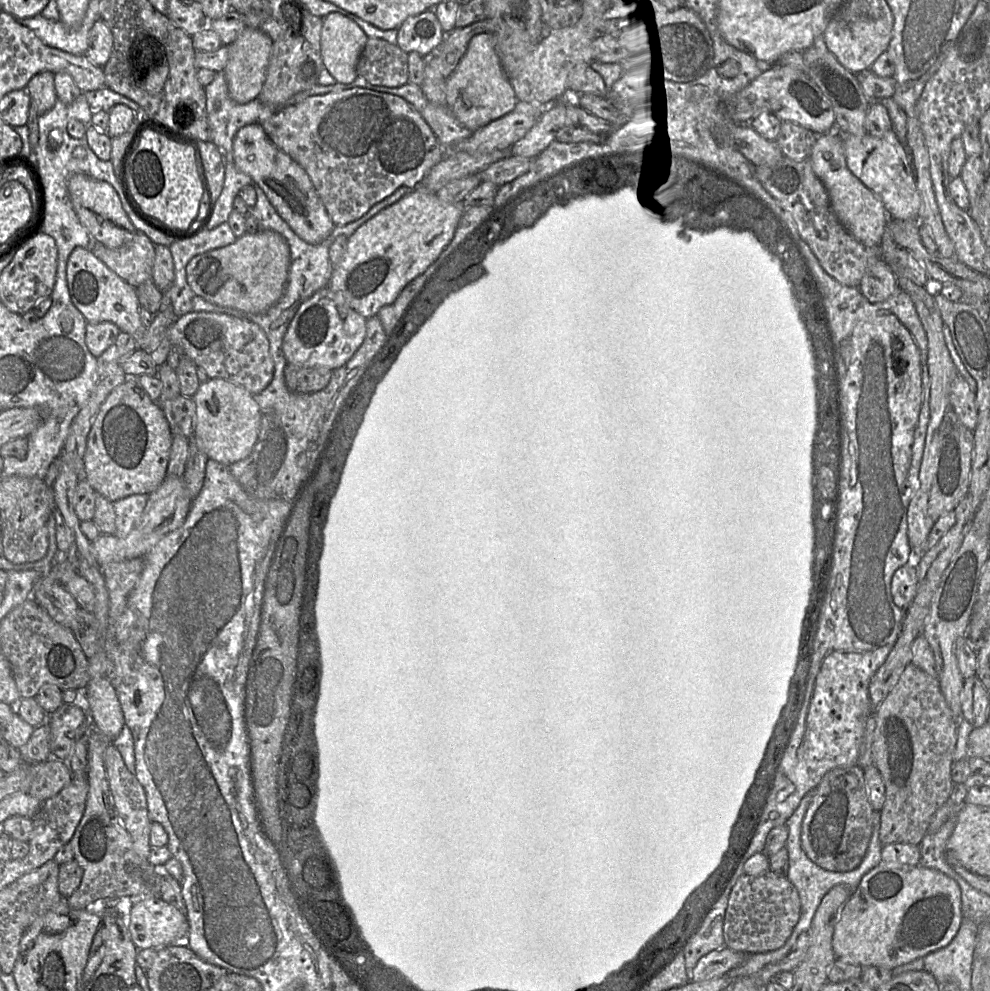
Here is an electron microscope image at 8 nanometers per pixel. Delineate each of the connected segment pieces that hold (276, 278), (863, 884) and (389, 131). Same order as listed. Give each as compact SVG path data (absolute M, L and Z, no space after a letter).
M276 231L245 233L225 247L194 256L186 266L187 282L195 295L223 307L260 314L283 295L290 267L290 249Z
M881 862L862 877L858 888L841 907L832 947L836 957L845 962L861 967L894 969L946 947L956 936L962 919L961 889L954 879L920 864L911 866Z
M356 87L308 97L297 104L274 113L260 125L272 143L300 164L307 172L335 226L343 226L361 218L373 205L390 196L400 187L406 186L414 189L419 186L429 171L440 163L449 152L440 143L430 126L412 104L397 95L373 91L367 88Z

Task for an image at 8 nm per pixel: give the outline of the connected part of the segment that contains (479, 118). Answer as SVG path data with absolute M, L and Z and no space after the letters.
M492 33L474 35L468 48L446 81L446 107L473 132L512 111L519 99L495 51Z

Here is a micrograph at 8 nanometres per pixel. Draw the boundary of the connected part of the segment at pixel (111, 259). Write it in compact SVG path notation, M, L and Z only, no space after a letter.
M141 231L119 248L109 248L93 240L88 249L134 288L152 279L155 245Z

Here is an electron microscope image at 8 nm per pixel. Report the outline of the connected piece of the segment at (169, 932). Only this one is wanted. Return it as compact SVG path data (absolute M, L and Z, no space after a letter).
M159 896L133 901L128 907L127 923L139 950L185 943L189 930L186 914Z

